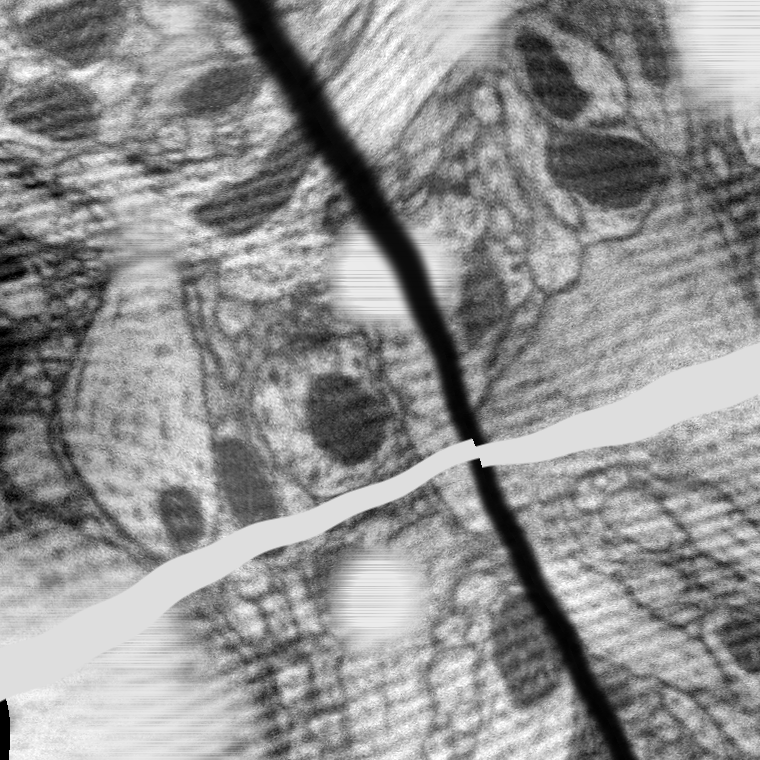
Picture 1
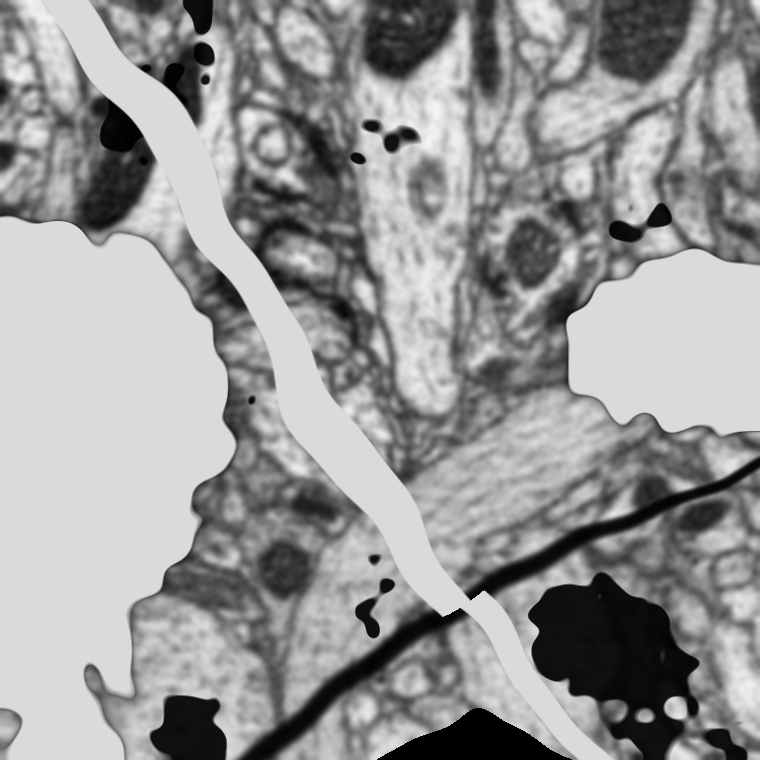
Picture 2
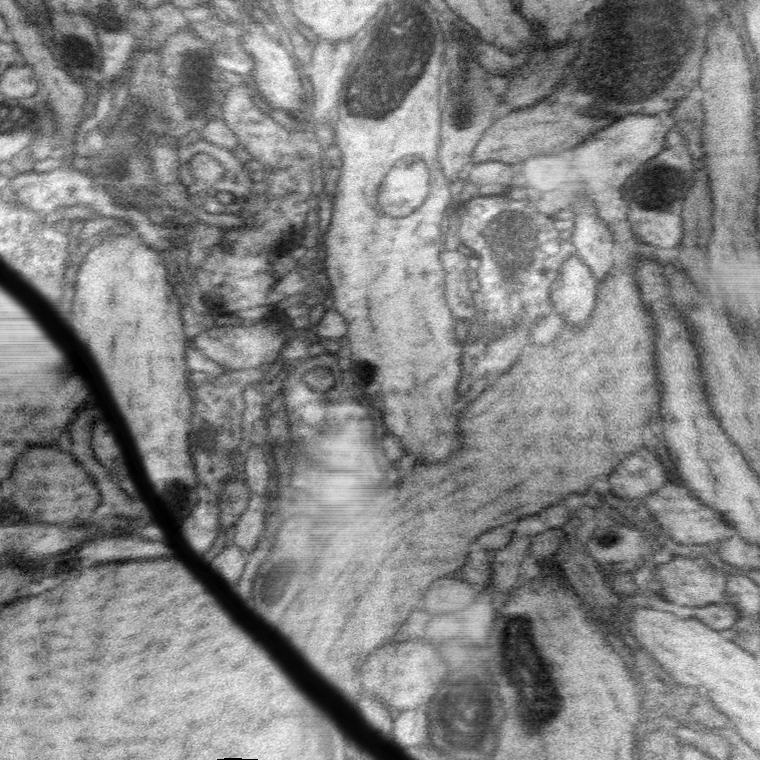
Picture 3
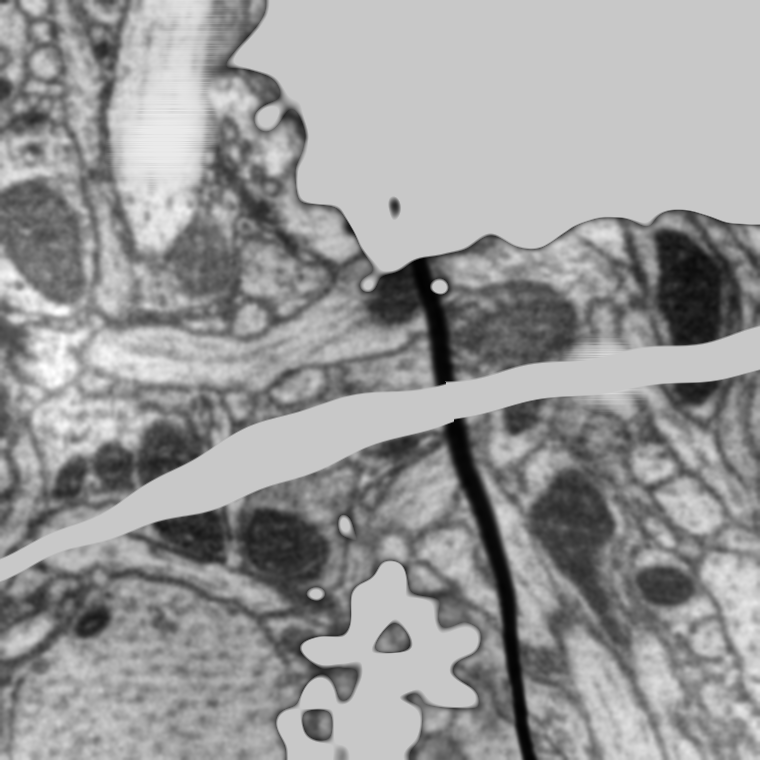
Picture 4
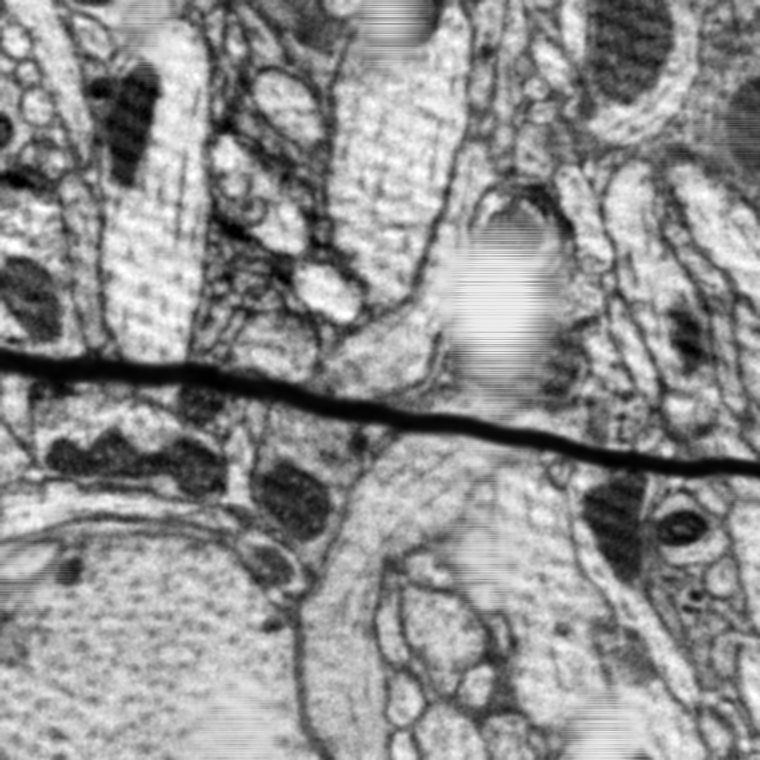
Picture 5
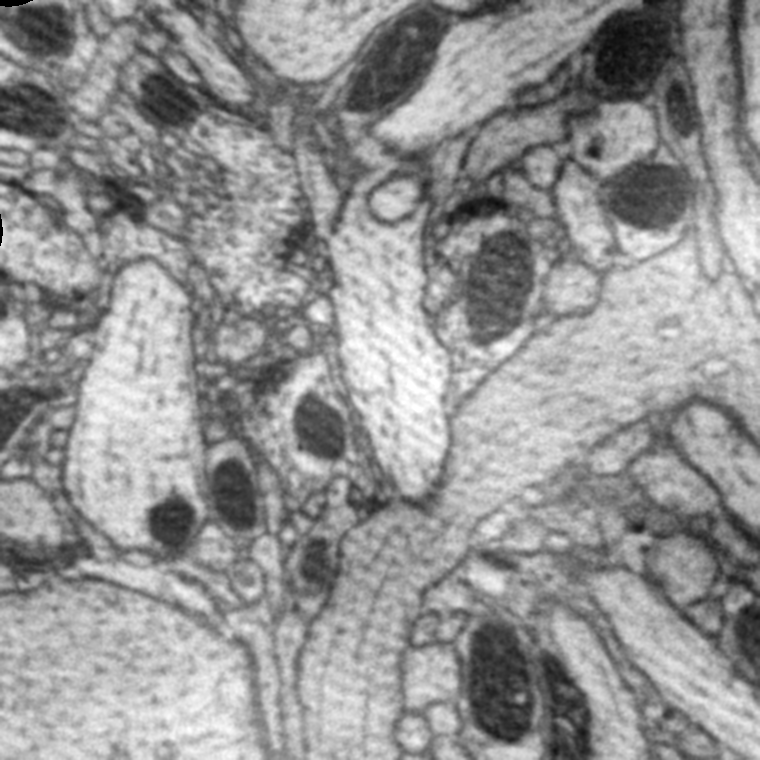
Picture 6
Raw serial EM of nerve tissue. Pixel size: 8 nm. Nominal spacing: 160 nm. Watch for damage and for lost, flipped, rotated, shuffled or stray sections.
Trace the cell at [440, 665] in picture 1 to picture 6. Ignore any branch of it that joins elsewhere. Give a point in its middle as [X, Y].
[431, 673]

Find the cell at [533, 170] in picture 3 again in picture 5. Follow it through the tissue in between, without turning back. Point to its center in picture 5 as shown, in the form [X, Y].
[581, 211]

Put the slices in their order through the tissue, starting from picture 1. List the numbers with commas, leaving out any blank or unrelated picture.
1, 6, 3, 2, 5, 4

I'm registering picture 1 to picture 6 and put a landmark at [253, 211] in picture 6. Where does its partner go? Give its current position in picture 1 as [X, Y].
[302, 168]

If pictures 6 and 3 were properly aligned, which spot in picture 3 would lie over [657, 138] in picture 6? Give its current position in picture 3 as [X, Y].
[662, 133]

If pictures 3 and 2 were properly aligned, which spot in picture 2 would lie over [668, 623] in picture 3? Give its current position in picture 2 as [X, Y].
[675, 576]

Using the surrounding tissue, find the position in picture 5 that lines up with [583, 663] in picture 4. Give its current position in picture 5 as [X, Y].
[593, 618]

